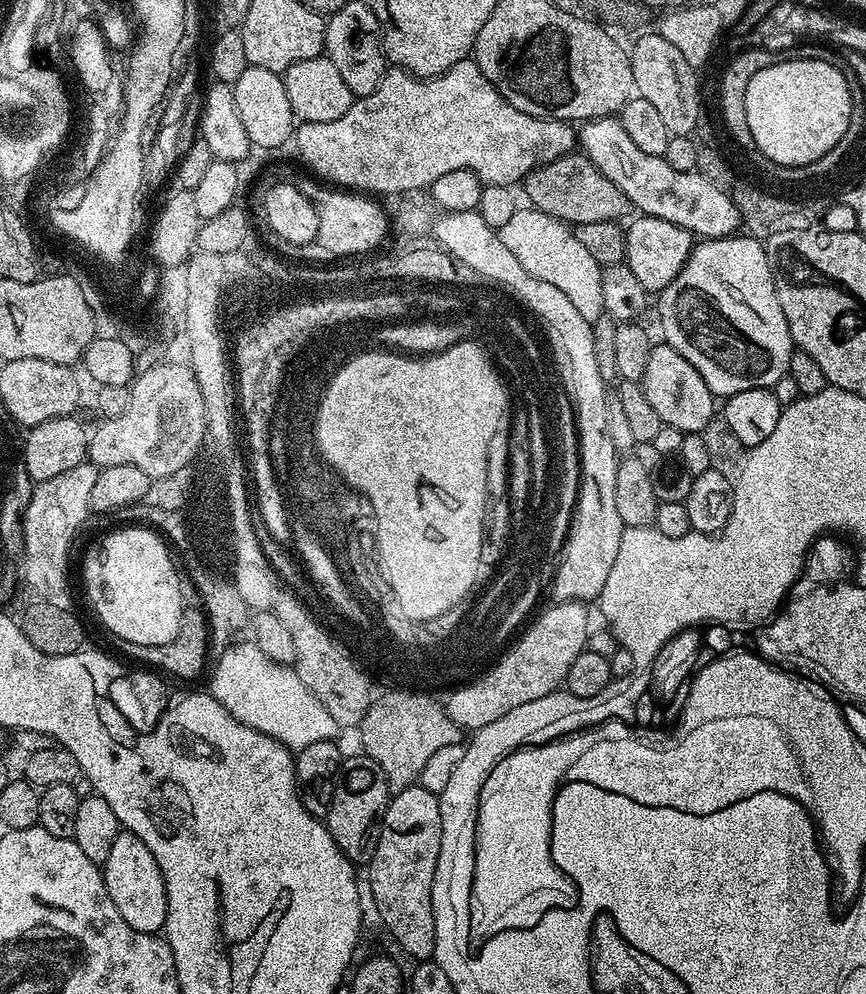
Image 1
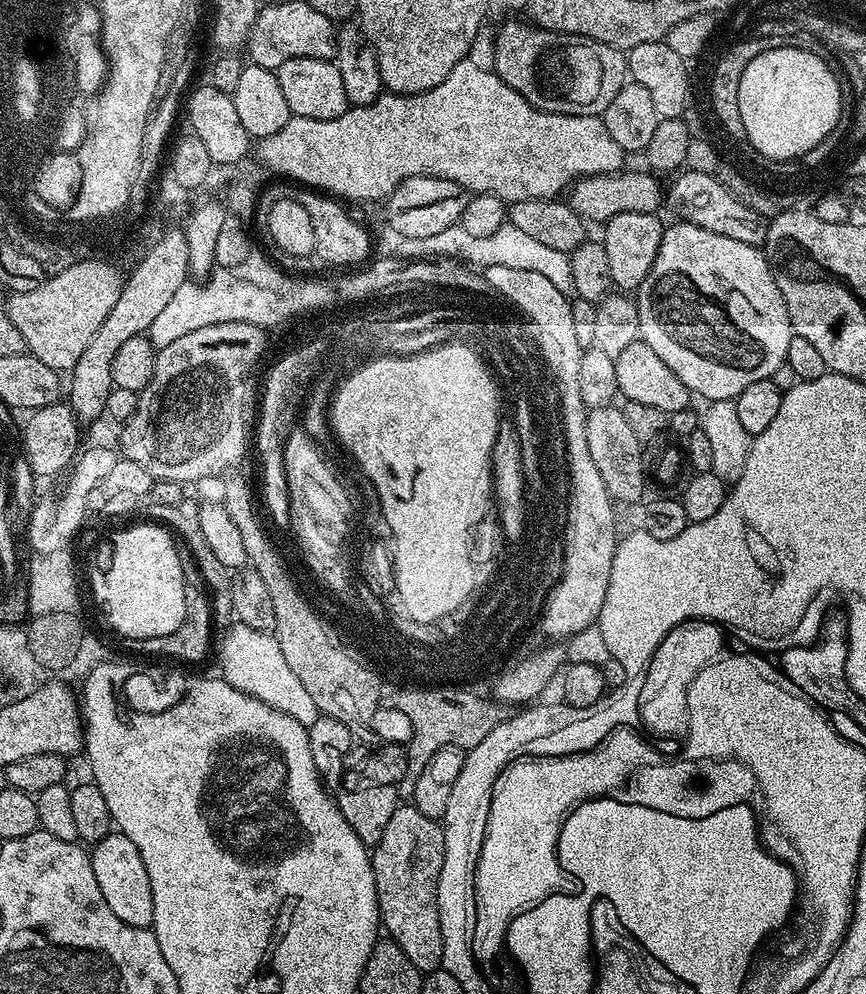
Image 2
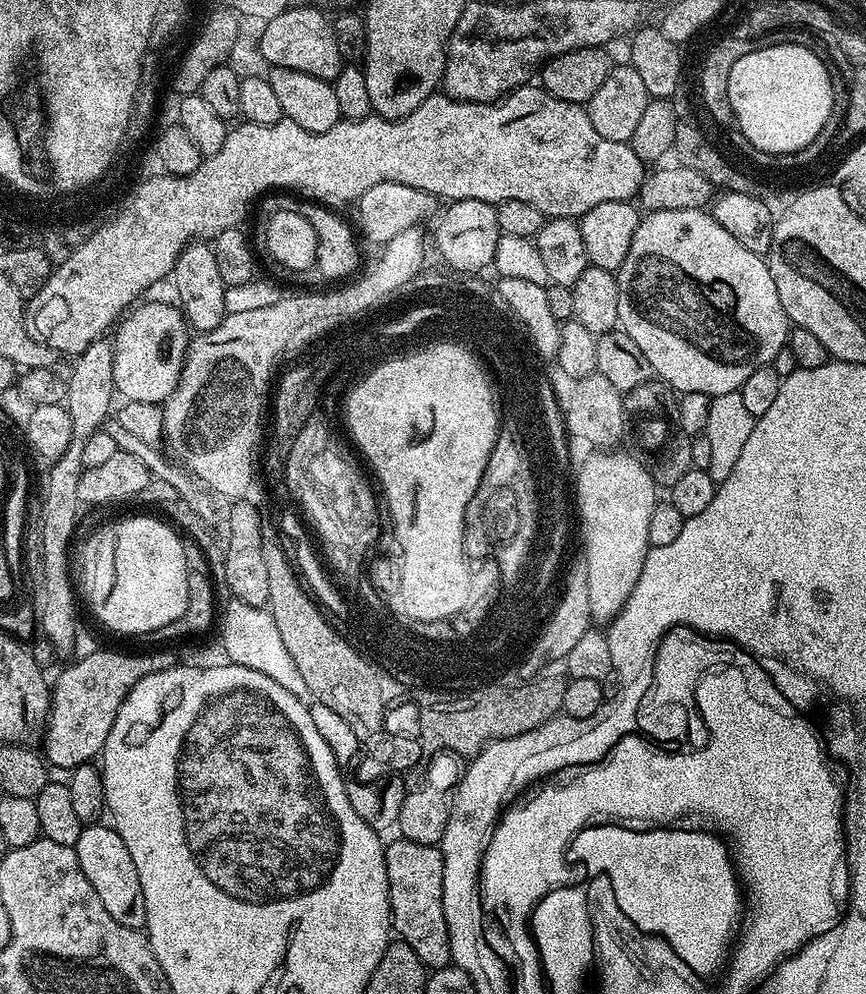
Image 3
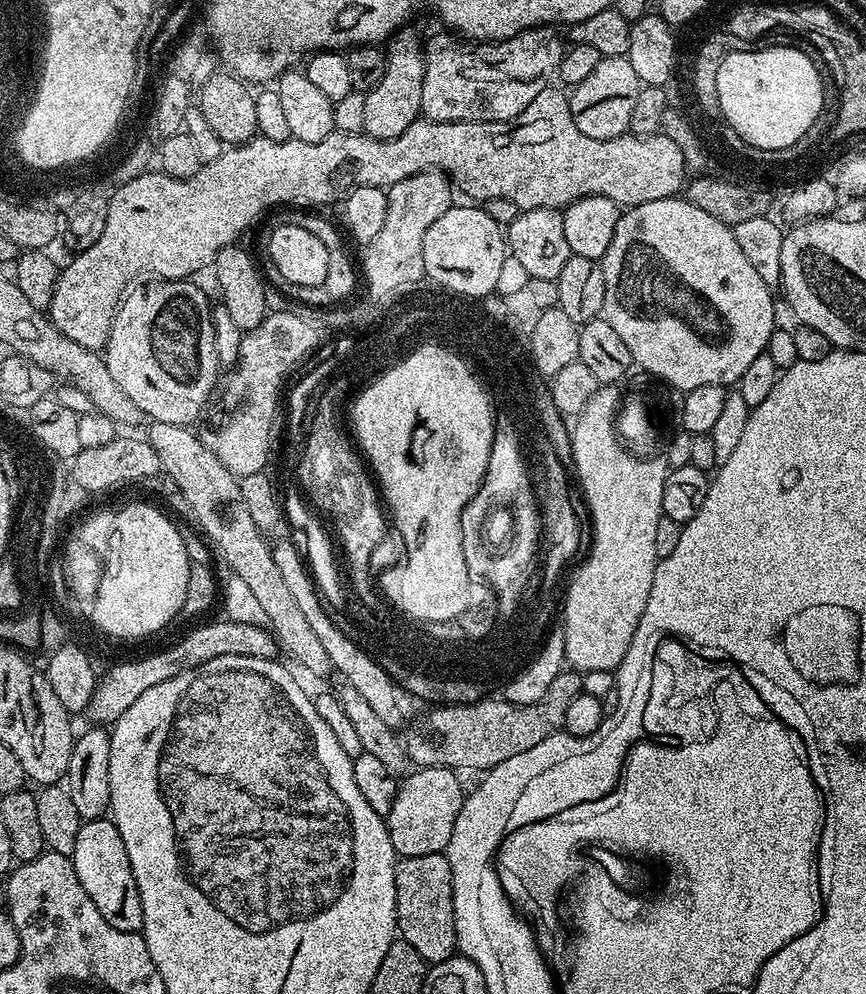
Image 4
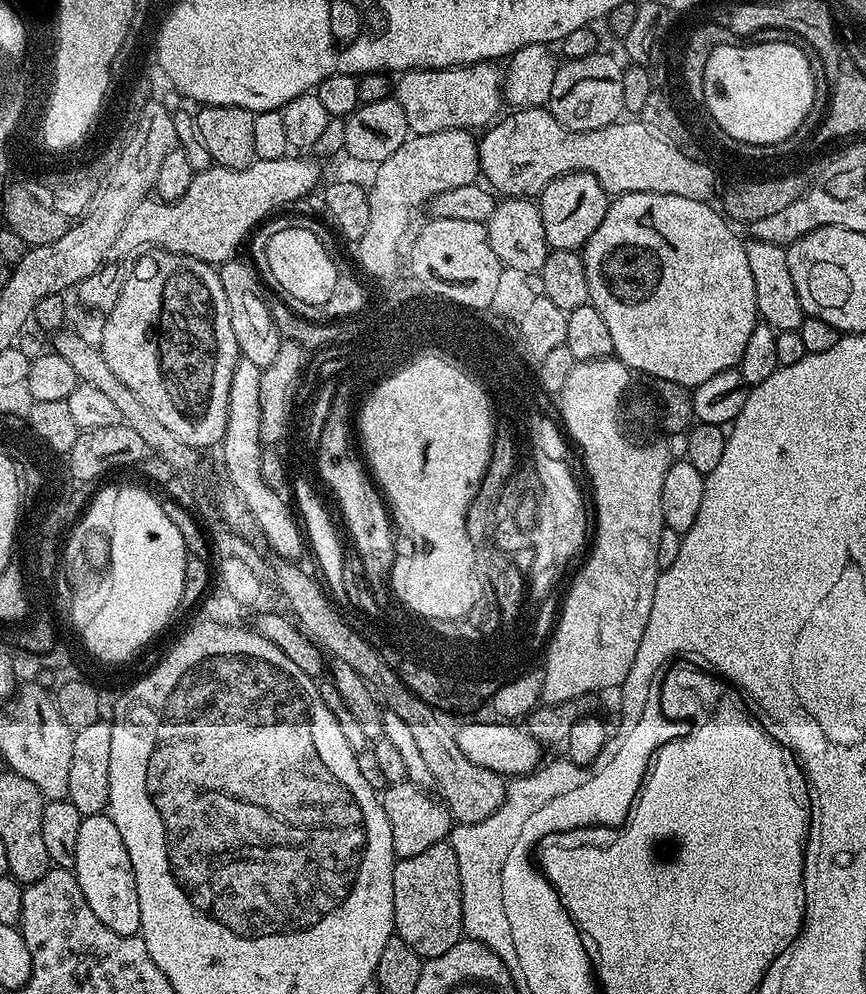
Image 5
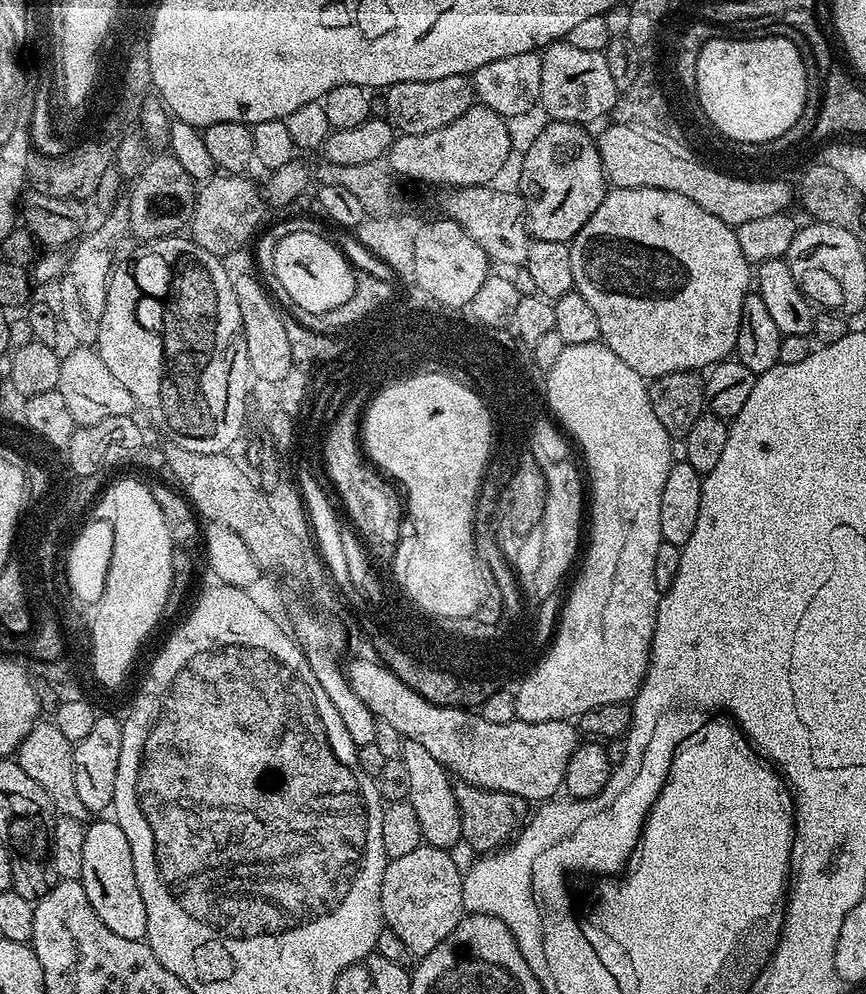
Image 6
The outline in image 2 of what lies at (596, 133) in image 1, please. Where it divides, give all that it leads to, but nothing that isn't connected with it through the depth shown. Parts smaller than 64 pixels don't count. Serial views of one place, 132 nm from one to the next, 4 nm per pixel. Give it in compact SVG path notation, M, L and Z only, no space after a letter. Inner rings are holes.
M691 170L681 171L676 178L666 188L666 204L667 207L672 207L672 212L676 215L673 217L679 218L685 224L702 226L702 230L714 230L714 234L734 238L734 242L763 245L769 221L762 213L756 213L745 202L739 201L722 182L715 181L709 174Z

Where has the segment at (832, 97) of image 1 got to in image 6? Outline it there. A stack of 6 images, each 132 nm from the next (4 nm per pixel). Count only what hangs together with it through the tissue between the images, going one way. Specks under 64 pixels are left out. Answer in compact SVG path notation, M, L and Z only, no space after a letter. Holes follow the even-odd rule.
M766 37L761 40L745 38L715 38L711 46L699 56L700 93L704 96L704 109L712 115L711 127L719 135L738 143L770 143L790 130L802 114L806 104L807 67L794 42L786 38Z

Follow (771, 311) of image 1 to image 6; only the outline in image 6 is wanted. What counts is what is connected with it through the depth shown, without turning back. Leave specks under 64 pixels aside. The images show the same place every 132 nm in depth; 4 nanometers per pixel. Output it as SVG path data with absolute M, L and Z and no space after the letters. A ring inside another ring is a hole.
M612 188L605 191L602 206L590 214L590 222L578 230L578 234L567 245L570 250L570 267L574 270L574 290L586 298L598 317L600 340L607 344L630 370L634 370L645 378L665 376L671 372L691 372L708 370L713 365L729 359L736 351L738 342L738 326L742 322L742 302L750 295L750 285L754 280L754 272L746 254L742 254L742 246L738 246L736 229L731 224L722 222L722 218L714 218L714 214L706 214L702 206L690 202L690 198L682 198L682 194L674 194L670 190L654 190L653 188Z

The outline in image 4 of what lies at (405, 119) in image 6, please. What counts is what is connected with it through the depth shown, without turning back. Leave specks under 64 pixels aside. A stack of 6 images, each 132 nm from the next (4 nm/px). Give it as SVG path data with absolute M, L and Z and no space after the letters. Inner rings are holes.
M545 26L519 32L514 38L491 42L469 42L455 34L440 30L423 45L424 73L422 74L422 106L420 116L434 122L494 122L512 120L542 90L546 90L557 79L566 44L560 41L555 27Z

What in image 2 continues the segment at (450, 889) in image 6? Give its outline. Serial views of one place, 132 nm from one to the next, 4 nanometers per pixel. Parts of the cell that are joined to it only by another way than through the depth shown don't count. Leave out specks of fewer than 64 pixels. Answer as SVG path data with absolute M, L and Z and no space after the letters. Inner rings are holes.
M411 802L394 810L382 838L371 849L374 886L383 931L414 962L421 974L443 965L442 926L438 914L438 882L444 865L444 830L440 820L431 820Z

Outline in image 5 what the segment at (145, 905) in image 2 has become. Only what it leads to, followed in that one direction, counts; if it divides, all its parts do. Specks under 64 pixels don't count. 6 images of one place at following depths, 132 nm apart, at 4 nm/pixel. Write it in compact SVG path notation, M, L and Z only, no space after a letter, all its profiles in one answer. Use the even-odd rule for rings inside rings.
M101 814L81 819L74 871L82 894L86 894L86 902L90 902L90 910L94 910L102 926L110 926L114 934L123 936L139 933L142 910L138 906L138 886L134 882L130 854L126 854L126 842L122 842L122 834L118 834L118 826L114 826L111 816Z

